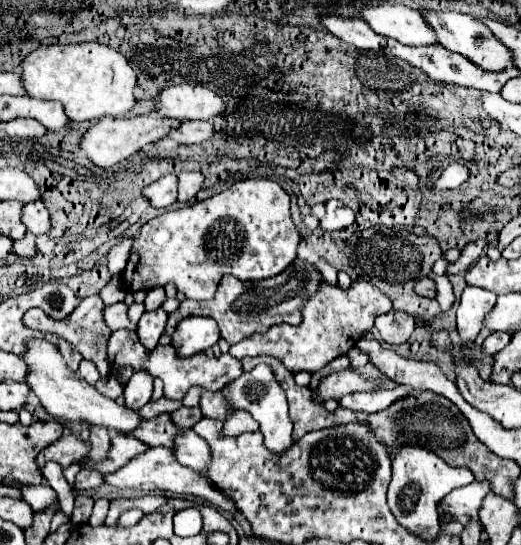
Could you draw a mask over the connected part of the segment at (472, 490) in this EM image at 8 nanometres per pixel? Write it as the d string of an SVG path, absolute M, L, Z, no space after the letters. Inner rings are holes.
M474 479L470 485L458 487L454 491L450 491L440 503L438 503L438 513L440 519L444 523L446 517L450 517L452 521L458 521L462 525L468 525L470 521L480 523L478 511L482 507L484 497L492 491L488 481L478 481Z

